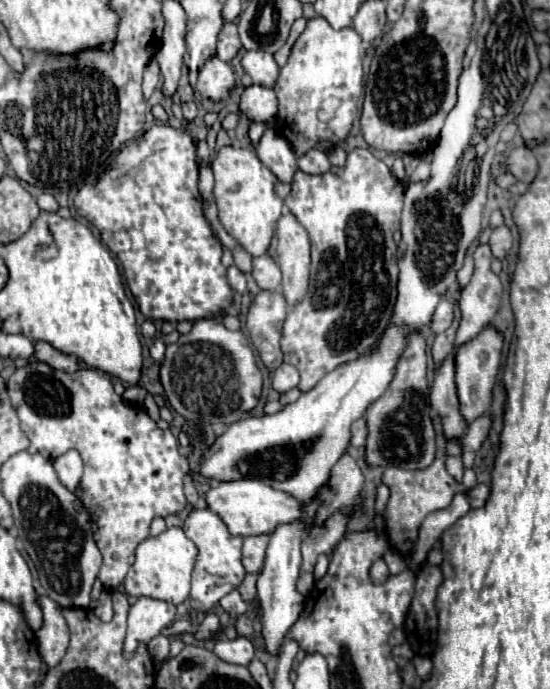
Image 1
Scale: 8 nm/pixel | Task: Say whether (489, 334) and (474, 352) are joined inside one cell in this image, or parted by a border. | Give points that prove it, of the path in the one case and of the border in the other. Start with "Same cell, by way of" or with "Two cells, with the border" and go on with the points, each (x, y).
Same cell, by way of (484, 345)

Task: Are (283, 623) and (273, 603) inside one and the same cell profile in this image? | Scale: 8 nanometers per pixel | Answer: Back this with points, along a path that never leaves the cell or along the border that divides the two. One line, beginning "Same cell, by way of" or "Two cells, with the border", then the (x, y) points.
Same cell, by way of (277, 613)

